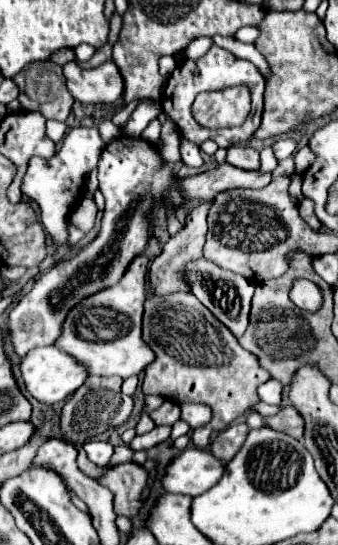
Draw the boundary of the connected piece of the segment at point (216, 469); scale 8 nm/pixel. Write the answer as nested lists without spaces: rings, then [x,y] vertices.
[[[184,449],[168,467],[162,485],[168,493],[202,495],[222,479],[226,463],[214,457],[208,449]]]

